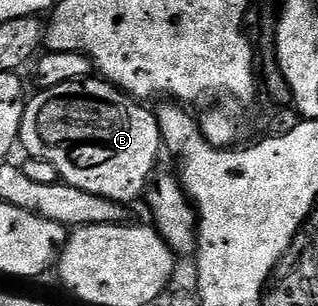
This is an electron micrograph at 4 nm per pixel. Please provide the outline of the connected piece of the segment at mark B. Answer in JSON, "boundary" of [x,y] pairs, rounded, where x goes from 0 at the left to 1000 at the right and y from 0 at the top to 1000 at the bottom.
{"boundary":[[[277,255],[270,261],[233,261],[226,275],[195,275],[192,281],[167,281],[164,288],[142,288],[107,304],[113,314],[82,330],[79,350],[72,356],[72,382],[66,386],[66,412],[60,415],[60,451],[57,467],[72,471],[72,484],[85,493],[82,507],[104,523],[138,523],[142,529],[154,529],[154,542],[167,542],[179,556],[179,569],[186,572],[186,588],[201,601],[214,601],[217,608],[242,608],[242,621],[280,621],[280,634],[318,634],[318,647],[343,647],[355,660],[368,660],[371,667],[396,667],[403,673],[421,670],[418,660],[425,650],[447,644],[453,631],[459,631],[469,605],[478,598],[481,578],[491,572],[487,562],[487,533],[500,523],[500,497],[506,510],[506,487],[513,484],[513,454],[506,451],[506,425],[500,422],[500,382],[491,376],[484,363],[475,366],[472,350],[453,346],[447,337],[428,333],[415,317],[403,314],[396,301],[377,301],[371,288],[355,275],[336,271],[333,261],[321,255]]]}

